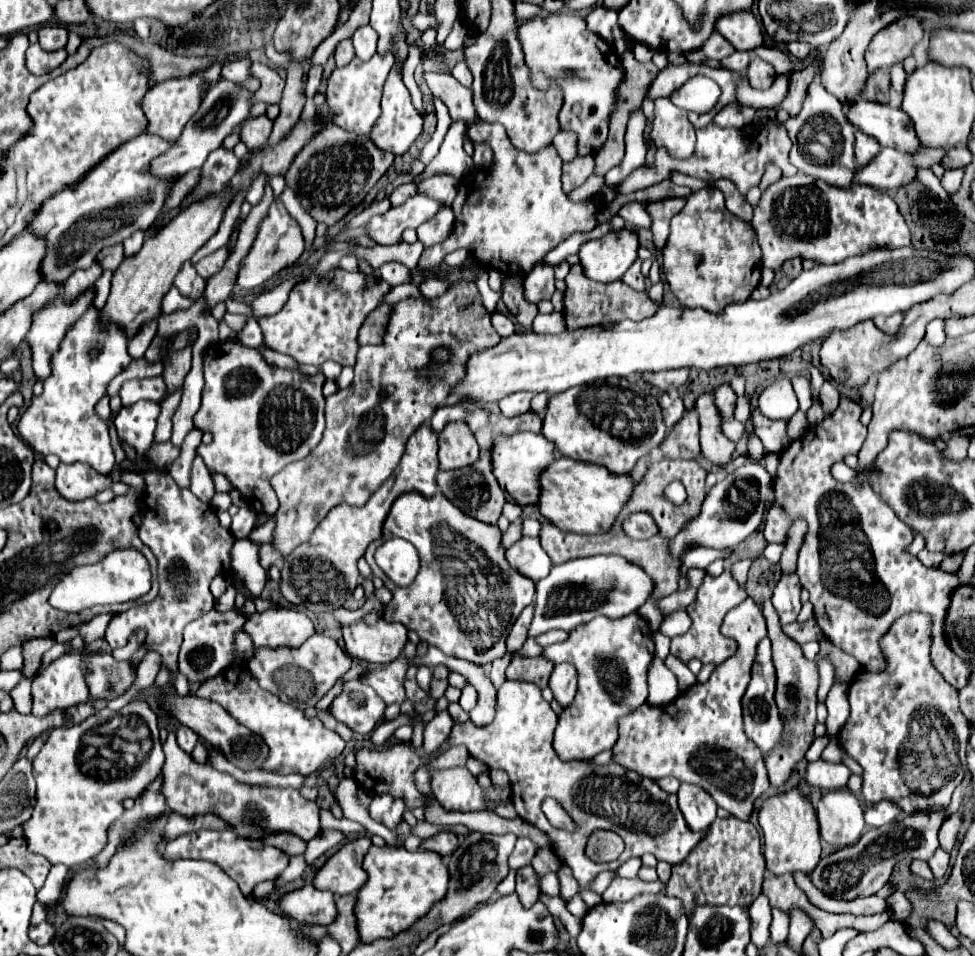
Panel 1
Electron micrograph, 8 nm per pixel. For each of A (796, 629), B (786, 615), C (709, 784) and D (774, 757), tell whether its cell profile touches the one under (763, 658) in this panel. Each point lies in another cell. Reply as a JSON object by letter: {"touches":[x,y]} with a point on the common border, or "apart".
{"A":"apart","B":"apart","C":{"touches":[742,698]},"D":{"touches":[774,694]}}

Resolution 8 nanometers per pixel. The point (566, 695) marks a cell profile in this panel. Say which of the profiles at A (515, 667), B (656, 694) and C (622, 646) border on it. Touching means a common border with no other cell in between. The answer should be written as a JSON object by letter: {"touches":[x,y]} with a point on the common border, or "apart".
{"A":{"touches":[550,675]},"B":"apart","C":{"touches":[577,680]}}

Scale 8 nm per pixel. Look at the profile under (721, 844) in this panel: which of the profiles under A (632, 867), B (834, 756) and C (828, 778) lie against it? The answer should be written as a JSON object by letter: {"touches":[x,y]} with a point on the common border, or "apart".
{"A":"apart","B":"apart","C":"apart"}

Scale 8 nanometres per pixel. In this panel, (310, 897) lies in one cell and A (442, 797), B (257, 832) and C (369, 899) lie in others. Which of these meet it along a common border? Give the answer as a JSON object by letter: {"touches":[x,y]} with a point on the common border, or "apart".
{"A":"apart","B":"apart","C":"apart"}

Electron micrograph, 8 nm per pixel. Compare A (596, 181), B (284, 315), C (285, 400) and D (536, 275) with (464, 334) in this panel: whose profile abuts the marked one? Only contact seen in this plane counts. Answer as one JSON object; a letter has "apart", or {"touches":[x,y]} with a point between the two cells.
{"A":"apart","B":{"touches":[355,356]},"C":{"touches":[298,460]},"D":"apart"}

